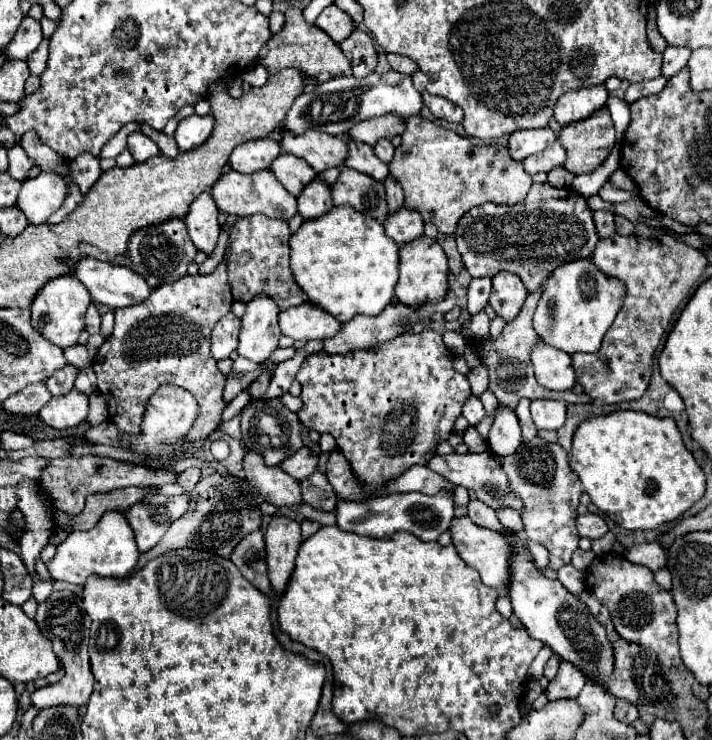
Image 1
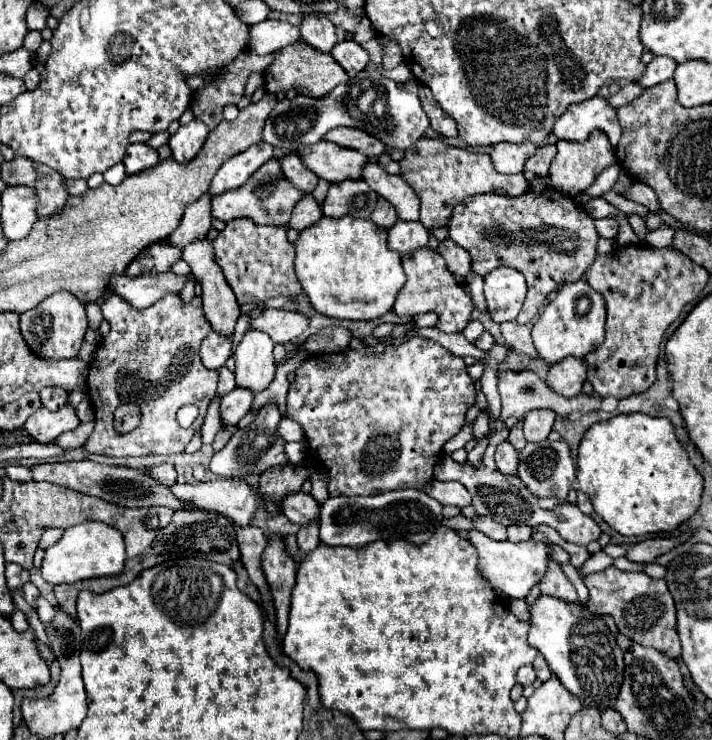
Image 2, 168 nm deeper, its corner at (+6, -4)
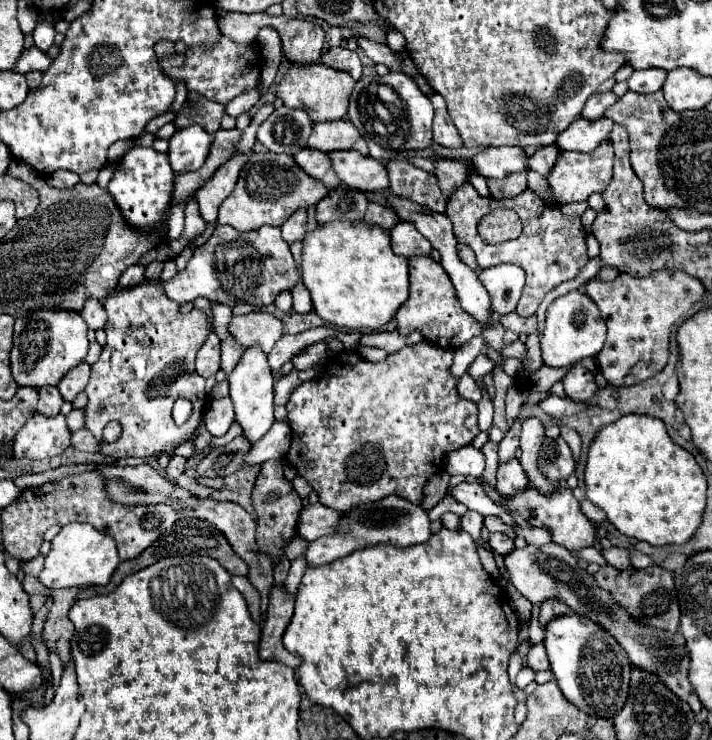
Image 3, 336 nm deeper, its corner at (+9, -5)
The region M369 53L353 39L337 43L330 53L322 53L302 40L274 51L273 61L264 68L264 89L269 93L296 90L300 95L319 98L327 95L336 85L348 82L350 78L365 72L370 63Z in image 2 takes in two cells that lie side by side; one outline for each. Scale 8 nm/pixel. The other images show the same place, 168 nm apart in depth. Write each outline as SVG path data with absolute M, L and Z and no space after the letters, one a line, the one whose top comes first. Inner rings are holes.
M353 39L337 43L331 50L330 55L333 56L336 63L343 67L349 78L355 77L360 72L367 71L370 63L369 53Z
M302 40L283 47L279 51L274 51L273 61L264 68L264 89L269 93L279 93L279 91L296 90L300 95L319 98L327 95L336 85L348 82L350 79L343 67L335 62L330 53L322 53L319 49L311 47Z

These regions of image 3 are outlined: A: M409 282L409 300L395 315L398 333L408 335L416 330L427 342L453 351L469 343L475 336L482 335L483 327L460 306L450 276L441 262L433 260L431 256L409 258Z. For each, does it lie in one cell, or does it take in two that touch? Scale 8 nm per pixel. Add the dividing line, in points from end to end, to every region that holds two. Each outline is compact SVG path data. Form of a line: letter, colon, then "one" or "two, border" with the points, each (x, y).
A: one

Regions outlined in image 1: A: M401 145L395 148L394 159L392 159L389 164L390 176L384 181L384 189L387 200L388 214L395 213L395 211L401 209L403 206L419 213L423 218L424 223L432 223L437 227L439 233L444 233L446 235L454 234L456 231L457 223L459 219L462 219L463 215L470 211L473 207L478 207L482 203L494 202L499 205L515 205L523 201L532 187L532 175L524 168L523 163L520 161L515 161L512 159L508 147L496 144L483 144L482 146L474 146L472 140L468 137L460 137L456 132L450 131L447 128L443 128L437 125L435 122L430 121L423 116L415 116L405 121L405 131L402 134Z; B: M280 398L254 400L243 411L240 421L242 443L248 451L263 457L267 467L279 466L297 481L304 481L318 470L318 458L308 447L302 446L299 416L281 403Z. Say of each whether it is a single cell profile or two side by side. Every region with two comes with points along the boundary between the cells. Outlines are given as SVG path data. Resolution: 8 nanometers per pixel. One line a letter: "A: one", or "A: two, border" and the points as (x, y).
A: two, border (390, 176), (402, 188), (404, 205)
B: two, border (301, 445), (289, 456), (277, 465)

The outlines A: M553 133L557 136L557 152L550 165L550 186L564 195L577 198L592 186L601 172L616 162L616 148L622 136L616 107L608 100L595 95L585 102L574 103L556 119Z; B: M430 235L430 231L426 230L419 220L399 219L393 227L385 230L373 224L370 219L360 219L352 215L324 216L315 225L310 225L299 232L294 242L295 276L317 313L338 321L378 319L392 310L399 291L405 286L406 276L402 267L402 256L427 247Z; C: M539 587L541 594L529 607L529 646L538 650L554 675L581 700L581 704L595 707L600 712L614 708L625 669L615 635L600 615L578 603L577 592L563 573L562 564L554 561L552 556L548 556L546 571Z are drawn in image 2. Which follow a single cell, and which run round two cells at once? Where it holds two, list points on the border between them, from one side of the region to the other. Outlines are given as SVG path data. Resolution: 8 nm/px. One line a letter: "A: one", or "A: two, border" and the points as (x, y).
A: two, border (558, 140), (564, 138), (582, 141), (598, 129), (615, 148)
B: two, border (387, 230), (387, 245), (401, 256)
C: two, border (541, 594), (551, 594), (569, 602), (577, 602)

